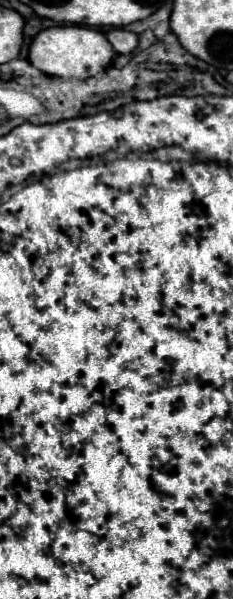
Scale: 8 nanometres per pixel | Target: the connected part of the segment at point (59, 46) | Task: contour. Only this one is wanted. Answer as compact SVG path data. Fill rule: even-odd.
M52 26L46 30L40 30L32 44L30 44L30 64L42 70L48 76L60 76L64 80L68 78L90 78L100 72L104 72L114 58L114 50L110 42L106 42L106 36L100 30L86 28L86 26Z

